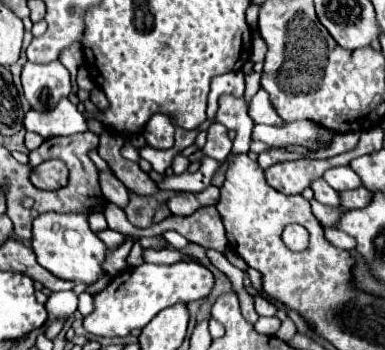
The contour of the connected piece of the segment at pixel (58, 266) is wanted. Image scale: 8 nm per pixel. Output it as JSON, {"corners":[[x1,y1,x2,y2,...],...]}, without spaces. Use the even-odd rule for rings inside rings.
{"corners":[[89,211,87,213,43,213,33,221,33,237,31,237,31,247,37,255,37,263,51,271,59,279,67,281,77,281,91,285,99,277,103,277,103,261,107,255,105,243,91,231,89,227]]}

